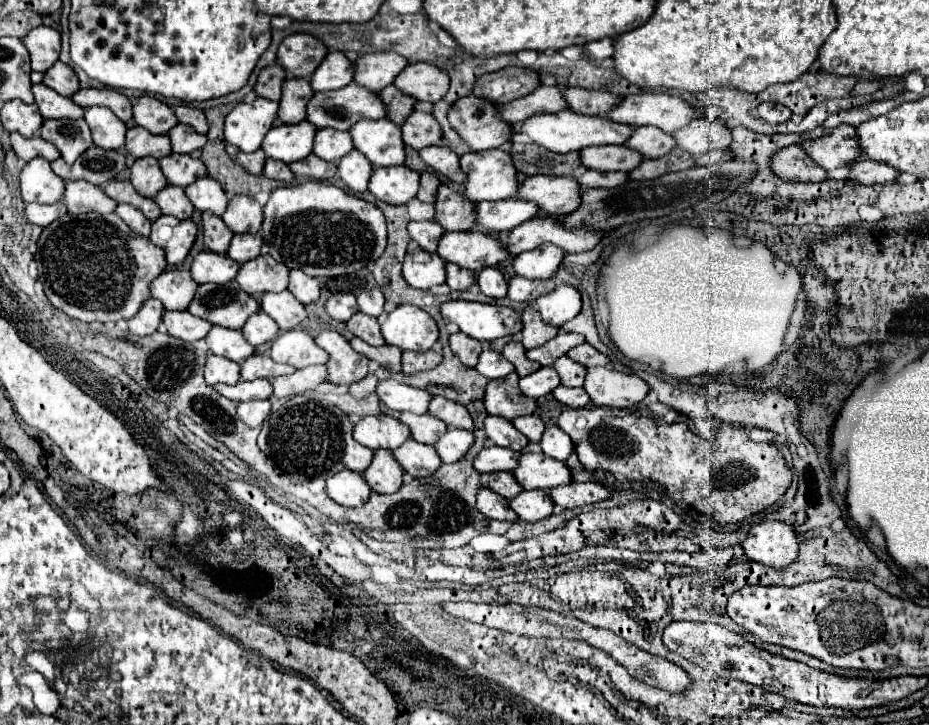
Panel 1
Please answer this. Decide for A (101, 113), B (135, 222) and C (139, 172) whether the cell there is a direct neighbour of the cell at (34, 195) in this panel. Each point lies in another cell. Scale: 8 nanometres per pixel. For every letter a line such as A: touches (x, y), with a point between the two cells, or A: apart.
A: apart
B: apart
C: apart

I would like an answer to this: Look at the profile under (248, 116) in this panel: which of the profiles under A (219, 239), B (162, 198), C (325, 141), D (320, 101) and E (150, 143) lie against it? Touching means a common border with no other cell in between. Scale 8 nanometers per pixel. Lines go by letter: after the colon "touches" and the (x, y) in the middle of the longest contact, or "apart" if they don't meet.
A: apart
B: apart
C: apart
D: apart
E: apart

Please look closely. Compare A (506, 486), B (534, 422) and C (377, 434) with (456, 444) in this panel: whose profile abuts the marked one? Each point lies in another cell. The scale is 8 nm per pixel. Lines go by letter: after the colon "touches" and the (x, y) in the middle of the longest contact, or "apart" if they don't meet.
A: apart
B: apart
C: apart

